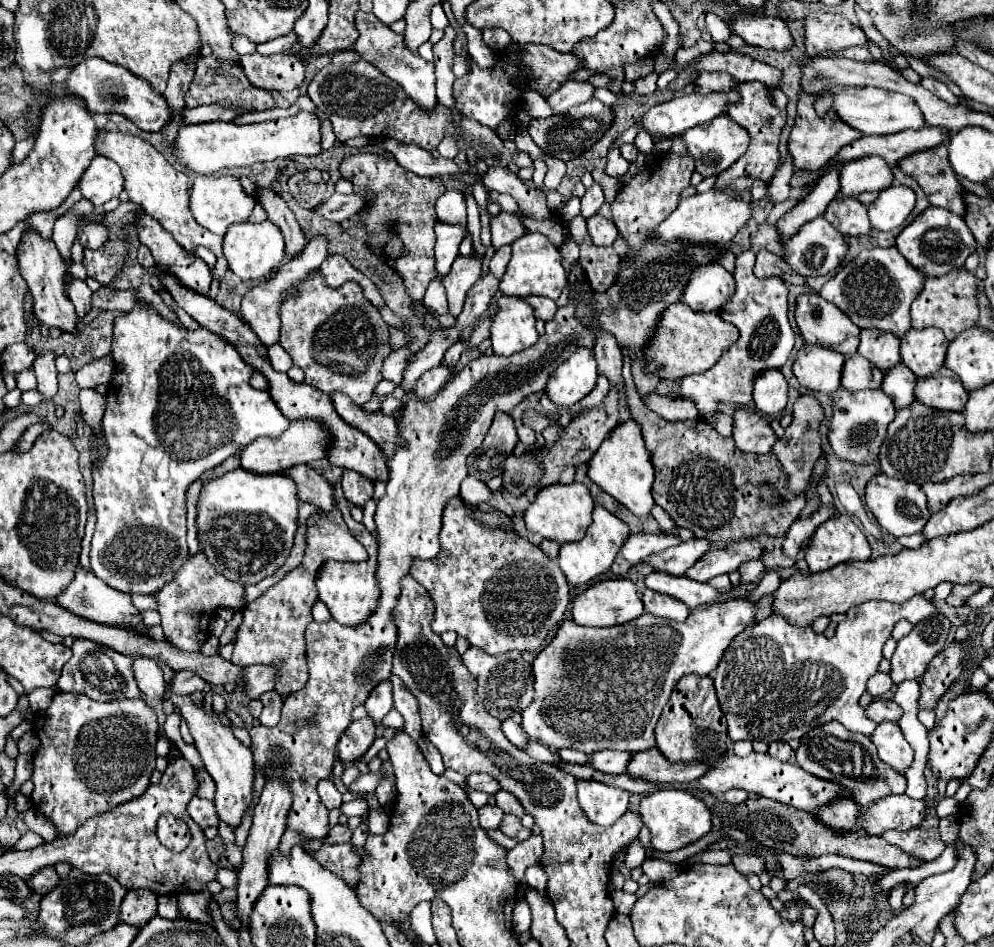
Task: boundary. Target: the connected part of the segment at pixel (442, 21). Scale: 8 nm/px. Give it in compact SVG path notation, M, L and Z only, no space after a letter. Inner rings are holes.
M437 3L437 5L433 7L433 11L431 11L431 25L433 25L433 29L445 29L447 23L449 23L449 21L447 21L447 15L445 15L445 11L443 11L443 5Z

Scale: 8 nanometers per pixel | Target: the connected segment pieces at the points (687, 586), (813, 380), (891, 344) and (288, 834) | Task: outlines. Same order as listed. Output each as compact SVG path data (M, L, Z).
M661 571L649 573L645 577L645 587L657 593L671 595L683 601L689 609L695 609L699 605L709 605L721 595L717 589L713 589L707 583L697 583L689 577L675 577L675 575L661 573Z
M803 345L793 363L793 373L801 387L813 393L831 395L841 387L841 369L845 357L819 345Z
M863 329L857 353L863 355L873 365L877 365L881 371L887 371L901 361L899 339L893 333L881 329Z
M287 829L287 831L285 831L285 835L283 835L283 839L281 839L279 849L281 849L281 853L287 853L293 845L303 845L303 843L301 843L301 837L299 837L295 831Z

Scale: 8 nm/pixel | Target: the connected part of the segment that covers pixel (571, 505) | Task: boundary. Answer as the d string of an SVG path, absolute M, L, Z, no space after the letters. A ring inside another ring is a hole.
M569 483L569 485L549 485L539 489L535 501L525 511L523 519L531 533L537 533L545 539L557 541L557 543L575 543L583 539L587 527L591 525L591 511L593 511L593 497L589 489L583 483Z

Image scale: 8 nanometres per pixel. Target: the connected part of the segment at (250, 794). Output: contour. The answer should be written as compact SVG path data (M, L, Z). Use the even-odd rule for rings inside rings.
M171 695L171 701L175 707L179 707L181 717L189 723L189 731L195 739L195 747L201 753L201 759L205 763L207 773L213 777L215 785L217 785L217 793L215 793L215 807L217 813L221 817L223 823L227 823L229 827L237 829L241 825L241 819L247 813L247 807L253 805L255 801L255 791L253 791L253 753L251 749L247 749L235 735L231 729L223 727L217 717L213 713L205 713L203 707L197 707L189 695Z

